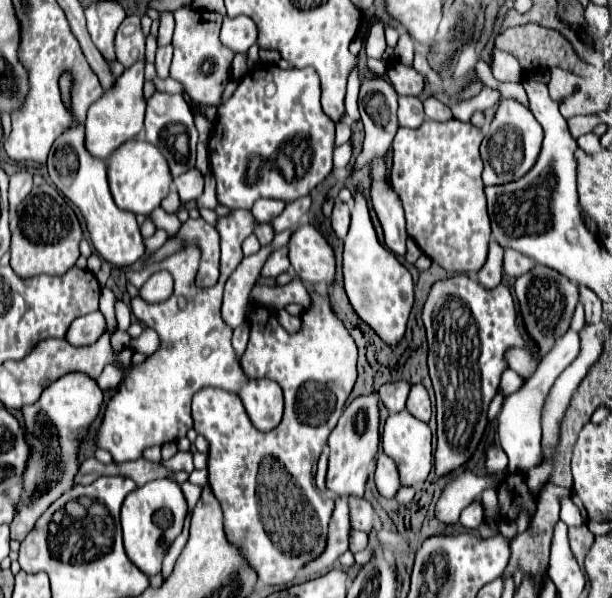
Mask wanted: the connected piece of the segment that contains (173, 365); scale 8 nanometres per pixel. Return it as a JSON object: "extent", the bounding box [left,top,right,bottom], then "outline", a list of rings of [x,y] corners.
{"extent":[97,211,283,463],"outline":[[[233,211],[229,217],[221,217],[217,225],[221,233],[221,275],[213,287],[197,287],[195,275],[199,269],[199,249],[197,245],[185,245],[177,253],[165,257],[163,261],[149,263],[139,271],[127,271],[127,283],[141,287],[153,273],[169,271],[175,281],[173,295],[161,303],[145,303],[139,297],[131,299],[133,315],[147,327],[155,329],[161,337],[161,349],[147,357],[145,363],[121,369],[127,379],[119,385],[117,393],[111,397],[107,411],[97,433],[97,445],[113,455],[113,461],[125,463],[141,457],[143,449],[155,443],[169,443],[185,437],[193,427],[191,419],[191,399],[203,387],[221,387],[243,397],[245,409],[257,429],[267,431],[277,427],[283,415],[283,393],[275,381],[251,381],[235,355],[231,345],[231,327],[221,319],[221,299],[223,285],[235,267],[241,263],[241,243],[253,233],[253,215],[249,211]]]}

